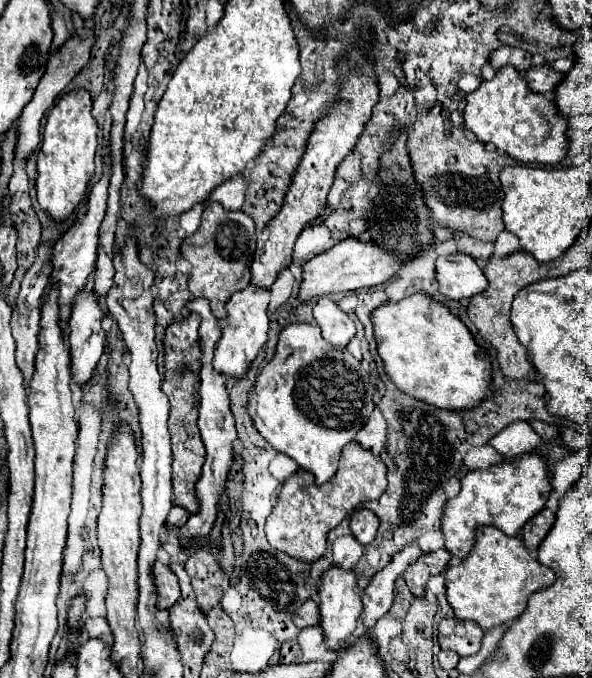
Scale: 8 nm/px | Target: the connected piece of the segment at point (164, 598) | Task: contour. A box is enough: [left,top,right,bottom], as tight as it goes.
[154,562,180,610]

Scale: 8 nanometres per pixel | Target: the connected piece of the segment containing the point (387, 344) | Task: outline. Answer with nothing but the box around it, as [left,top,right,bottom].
[372,294,492,410]

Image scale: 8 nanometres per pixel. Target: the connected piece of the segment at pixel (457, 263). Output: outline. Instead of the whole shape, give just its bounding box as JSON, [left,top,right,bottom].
[436,254,488,300]

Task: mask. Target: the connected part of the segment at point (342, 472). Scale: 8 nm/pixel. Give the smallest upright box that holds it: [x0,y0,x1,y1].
[266,442,386,562]

